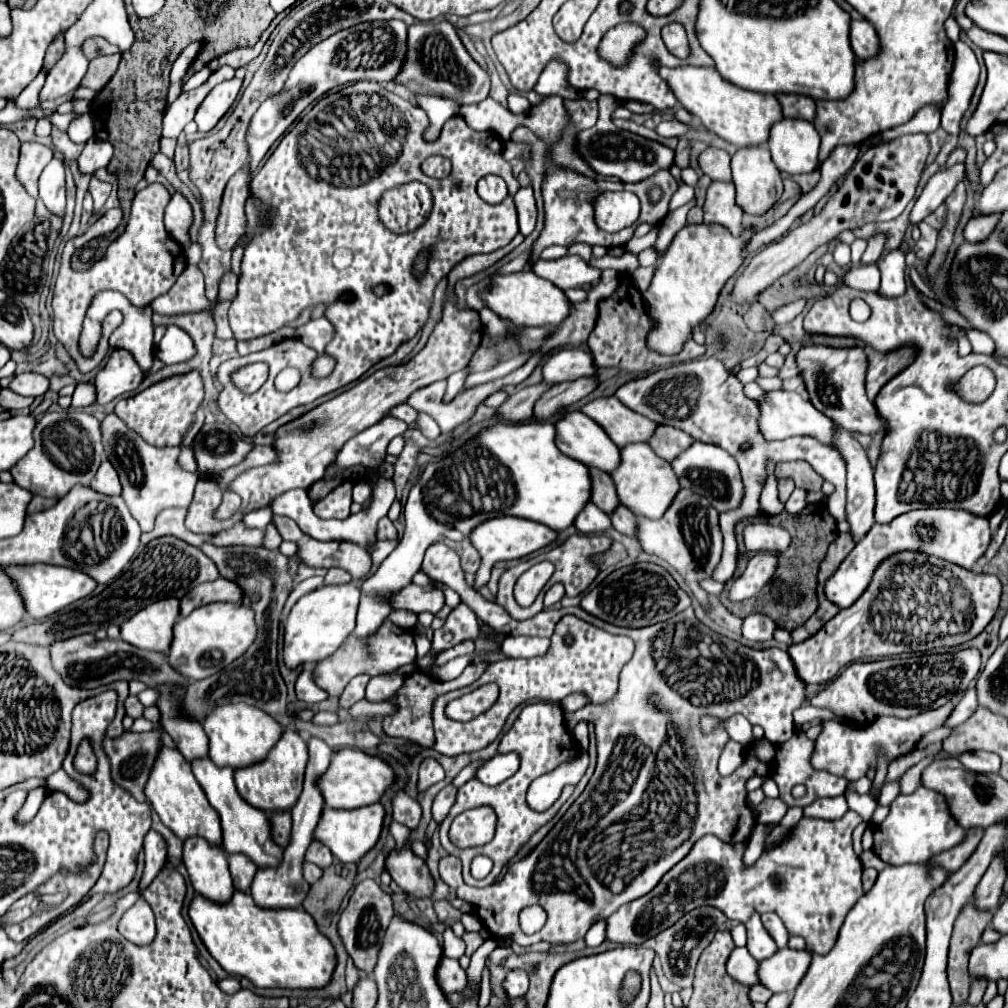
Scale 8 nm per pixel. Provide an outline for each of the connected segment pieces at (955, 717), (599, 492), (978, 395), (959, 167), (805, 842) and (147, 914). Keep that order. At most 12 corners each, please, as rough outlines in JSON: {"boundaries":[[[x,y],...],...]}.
{"boundaries":[[[975,690],[965,692],[945,726],[963,724],[977,710]],[[597,468],[593,478],[591,502],[605,514],[621,504],[613,478]],[[987,367],[969,370],[953,388],[966,402],[983,402],[995,388]],[[965,164],[933,174],[917,198],[909,224],[919,224],[953,192]],[[803,816],[751,866],[703,836],[607,918],[643,944],[715,906],[827,954],[863,894],[861,816]],[[139,900],[119,922],[119,932],[135,942],[155,938],[155,918]]]}

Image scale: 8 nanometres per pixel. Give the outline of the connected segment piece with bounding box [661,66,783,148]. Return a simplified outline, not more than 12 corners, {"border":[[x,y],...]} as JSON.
{"border":[[667,68],[681,106],[737,148],[767,144],[777,96],[715,68]]}

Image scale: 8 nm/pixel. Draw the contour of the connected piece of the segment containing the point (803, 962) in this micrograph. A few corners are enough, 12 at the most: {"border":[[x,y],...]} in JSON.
{"border":[[781,948],[759,962],[759,982],[793,992],[811,964],[805,950]]}

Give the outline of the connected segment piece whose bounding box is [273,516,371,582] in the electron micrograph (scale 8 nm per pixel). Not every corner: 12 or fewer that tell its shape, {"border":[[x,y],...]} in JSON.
{"border":[[273,516],[281,538],[297,544],[311,568],[347,570],[363,582],[371,554],[353,542],[309,538],[293,520]]}

